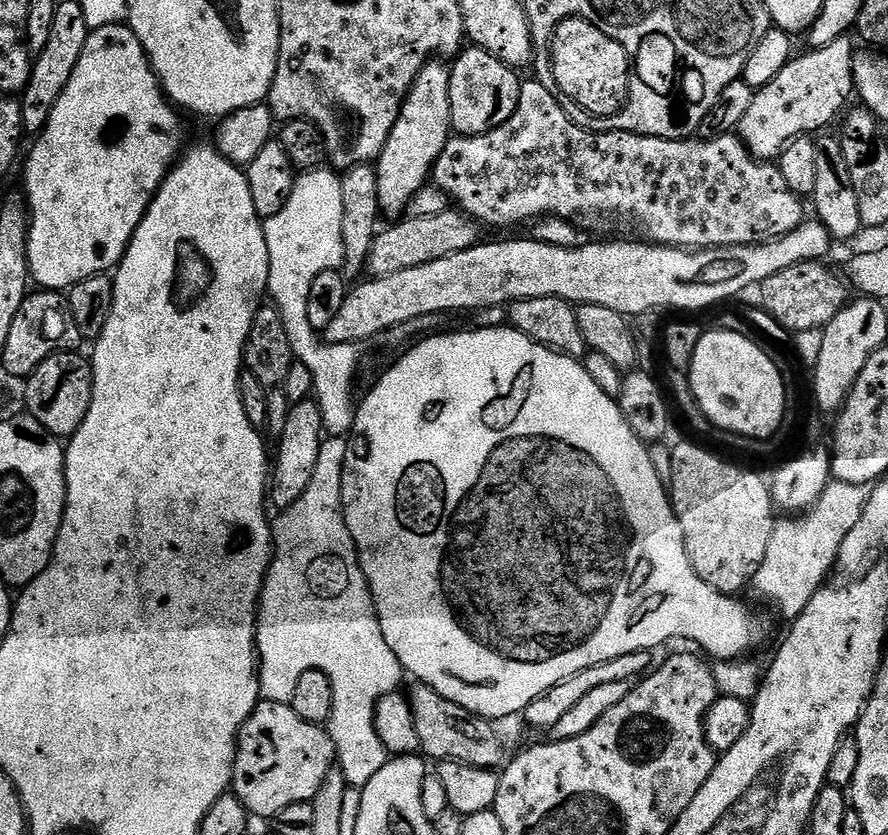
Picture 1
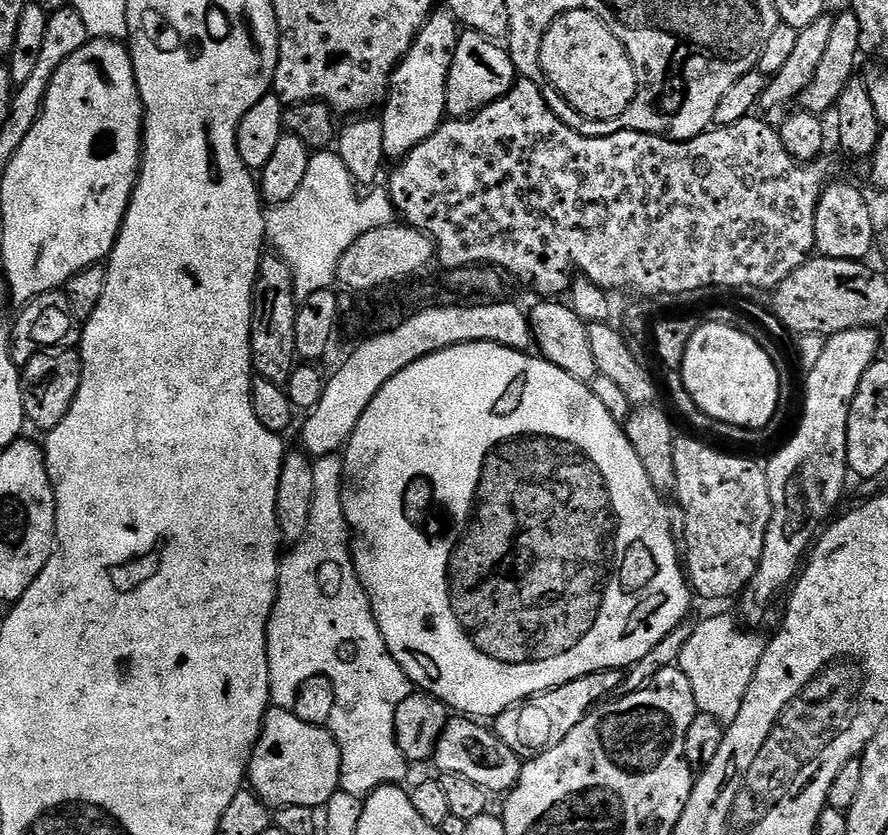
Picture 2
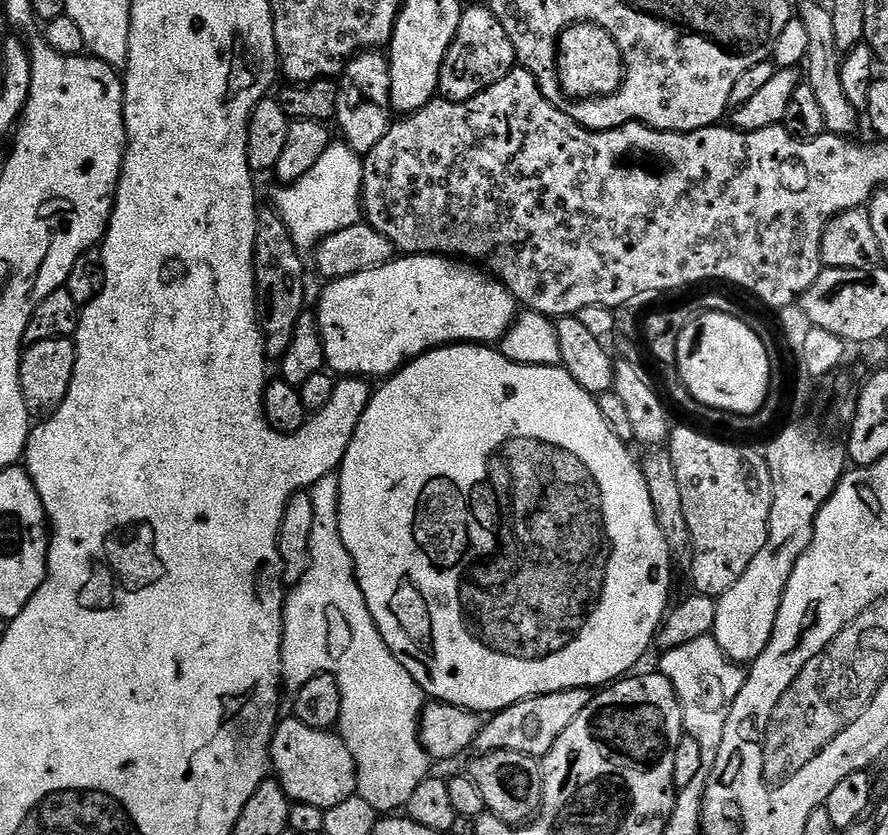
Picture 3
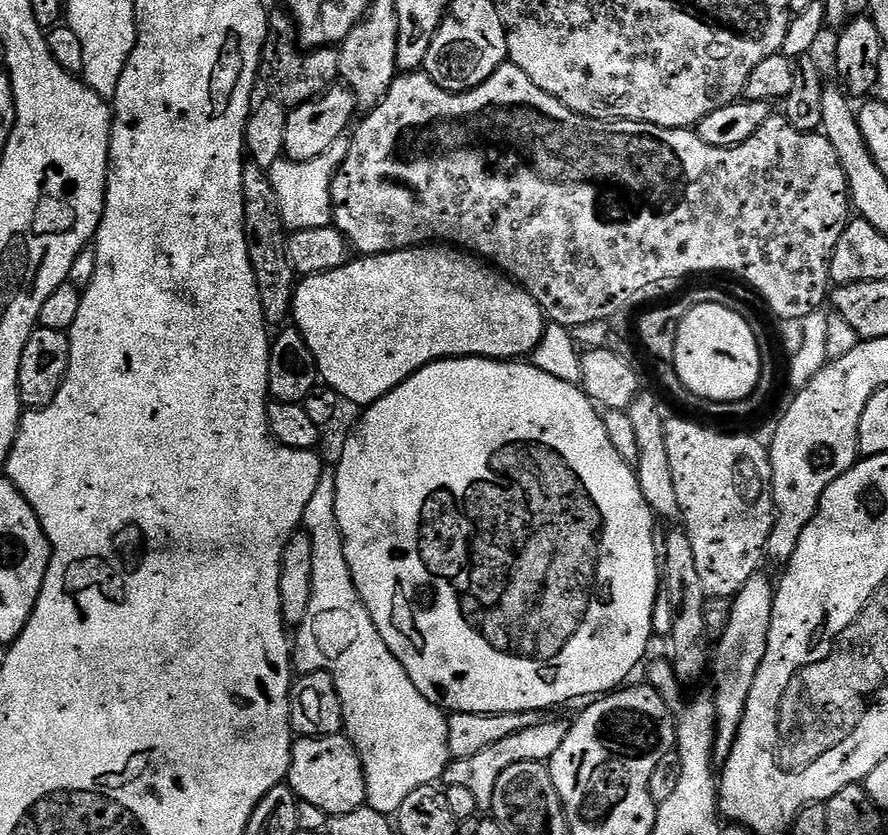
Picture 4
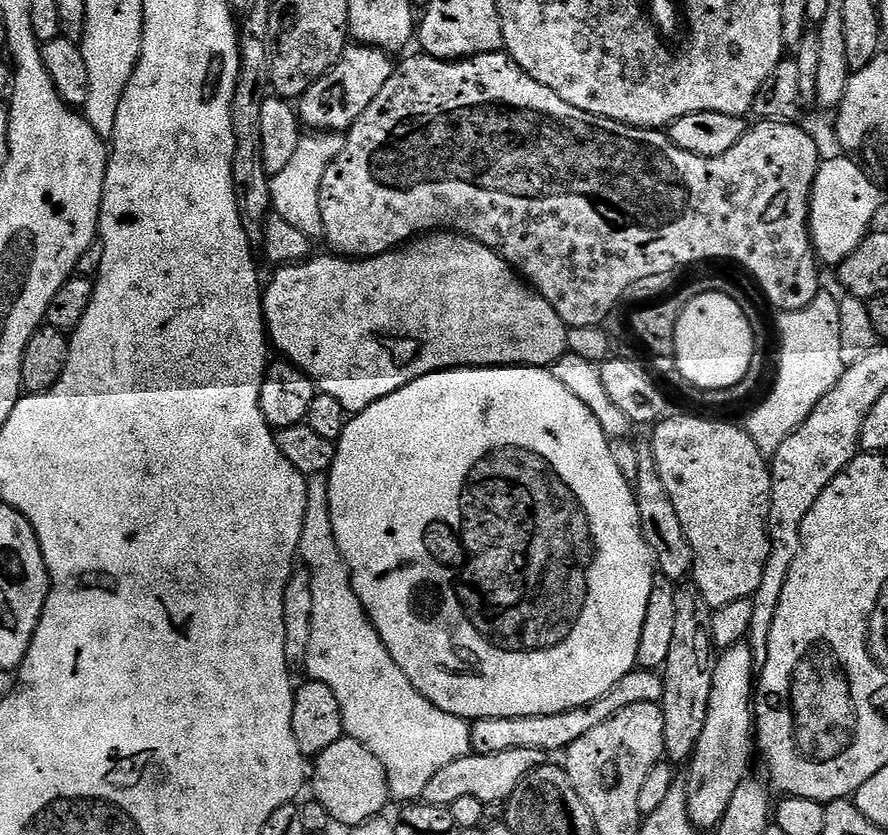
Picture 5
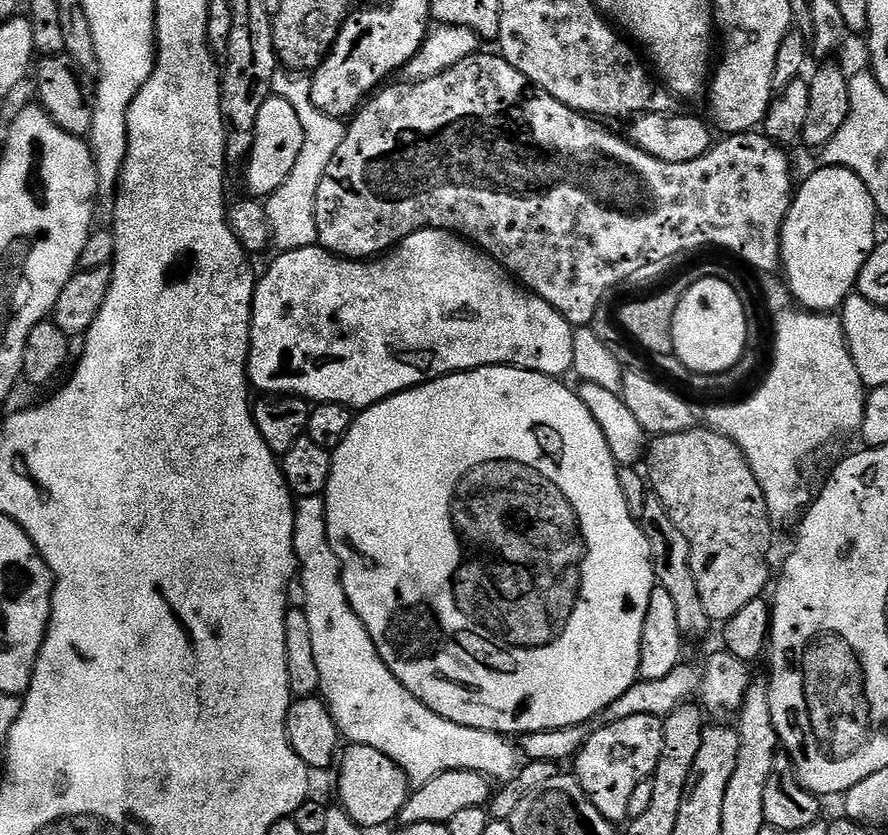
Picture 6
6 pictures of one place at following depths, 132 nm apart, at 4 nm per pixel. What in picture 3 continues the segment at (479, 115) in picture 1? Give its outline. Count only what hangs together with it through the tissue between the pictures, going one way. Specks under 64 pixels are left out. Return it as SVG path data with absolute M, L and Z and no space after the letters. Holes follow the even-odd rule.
M464 8L462 22L458 22L458 30L440 71L439 95L445 100L463 102L474 98L482 90L494 86L506 74L517 67L514 46L502 30L502 22L492 13L491 8Z

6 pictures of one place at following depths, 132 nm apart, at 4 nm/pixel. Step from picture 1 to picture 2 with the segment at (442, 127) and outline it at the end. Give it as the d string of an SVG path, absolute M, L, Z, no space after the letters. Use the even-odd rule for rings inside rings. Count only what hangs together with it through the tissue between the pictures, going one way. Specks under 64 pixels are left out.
M433 11L418 38L414 38L410 50L396 67L392 83L388 86L388 95L382 104L382 146L389 161L403 160L410 150L414 150L414 146L426 142L426 138L430 138L430 134L434 134L434 130L444 123L448 110L446 86L460 34L461 29L451 12Z

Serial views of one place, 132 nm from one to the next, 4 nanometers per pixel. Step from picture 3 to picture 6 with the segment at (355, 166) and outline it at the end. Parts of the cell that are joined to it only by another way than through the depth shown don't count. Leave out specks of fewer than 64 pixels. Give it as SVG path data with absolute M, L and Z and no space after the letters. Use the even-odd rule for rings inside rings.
M287 70L277 71L272 83L272 95L286 98L298 110L298 118L302 118L304 131L304 152L298 154L296 172L278 190L267 197L264 209L268 215L268 225L272 231L272 244L280 252L293 252L299 248L310 248L317 243L316 235L316 199L318 185L322 183L322 174L326 174L326 166L338 154L338 146L342 146L342 138L346 131L343 119L322 114L318 106L314 106L312 97L312 81L307 75L293 74ZM308 168L308 176L300 176Z

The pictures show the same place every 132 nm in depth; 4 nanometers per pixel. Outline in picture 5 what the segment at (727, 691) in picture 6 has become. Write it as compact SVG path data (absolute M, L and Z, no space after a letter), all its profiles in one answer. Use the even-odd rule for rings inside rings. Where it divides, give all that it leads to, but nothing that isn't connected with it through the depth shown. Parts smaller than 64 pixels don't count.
M639 666L627 672L602 698L594 698L586 706L566 710L558 714L545 716L519 716L518 718L482 718L471 721L472 751L477 756L482 754L502 754L502 750L542 750L546 754L563 753L578 738L590 734L602 722L610 722L614 714L639 704L660 704L664 698L664 677L659 671L644 669Z

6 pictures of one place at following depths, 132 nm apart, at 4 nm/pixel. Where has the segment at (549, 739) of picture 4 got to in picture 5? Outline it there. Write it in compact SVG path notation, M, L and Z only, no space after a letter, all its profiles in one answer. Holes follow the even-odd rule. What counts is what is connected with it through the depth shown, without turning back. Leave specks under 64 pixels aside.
M502 750L502 754L475 754L466 758L458 758L458 762L450 762L442 766L430 782L426 782L422 800L425 804L451 806L458 798L478 798L486 806L500 804L514 794L518 782L526 778L535 768L543 768L546 763L546 753L542 750Z

